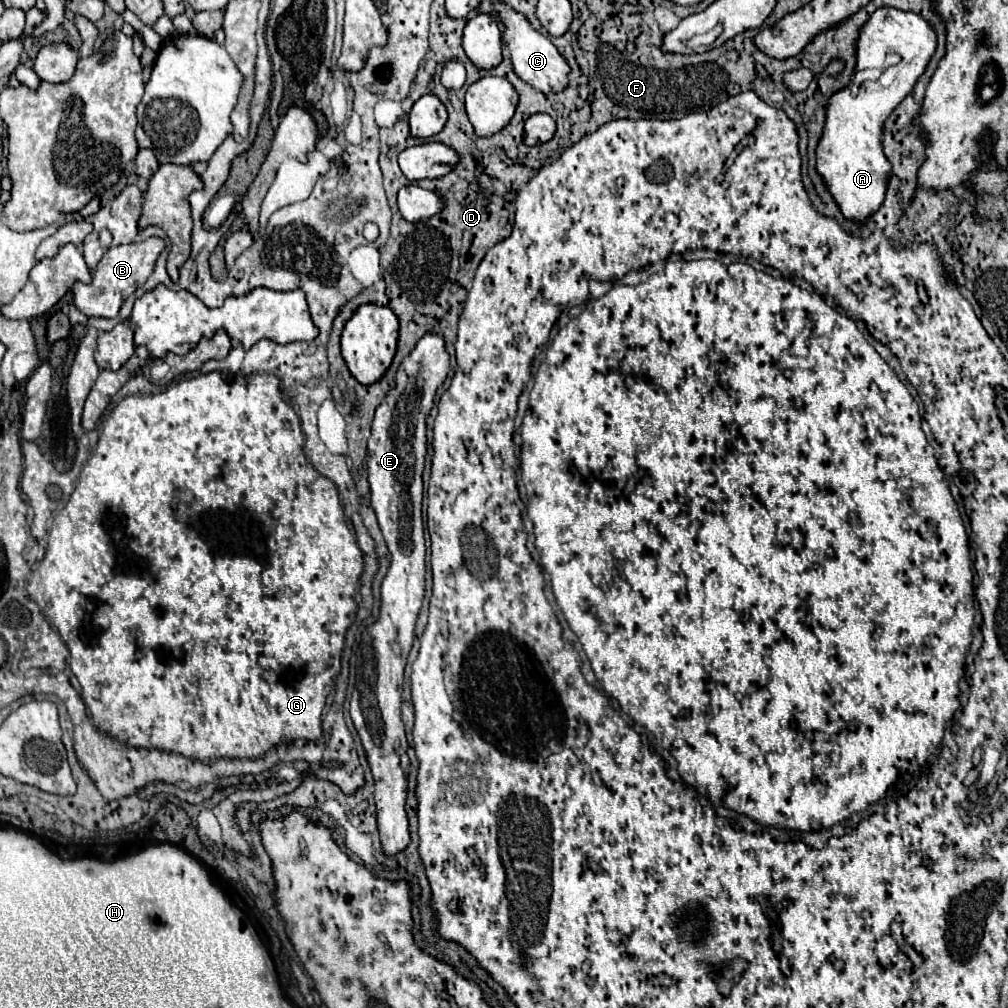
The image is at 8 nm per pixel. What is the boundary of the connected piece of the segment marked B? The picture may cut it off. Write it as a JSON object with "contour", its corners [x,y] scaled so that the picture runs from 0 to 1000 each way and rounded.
{"contour":[[[148,235],[146,239],[140,239],[140,241],[110,245],[100,255],[100,259],[96,261],[96,265],[92,269],[92,279],[90,281],[78,281],[76,279],[72,283],[74,285],[72,287],[72,291],[74,291],[74,305],[80,311],[84,311],[86,314],[116,314],[122,299],[130,291],[134,291],[134,287],[144,283],[144,279],[152,271],[156,255],[158,255],[158,251],[162,247],[164,247],[164,239],[158,237],[158,235]]]}

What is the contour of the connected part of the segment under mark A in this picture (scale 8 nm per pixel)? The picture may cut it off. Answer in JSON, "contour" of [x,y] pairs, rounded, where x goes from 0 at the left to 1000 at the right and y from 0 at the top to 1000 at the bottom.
{"contour":[[[870,9],[866,17],[856,25],[850,41],[852,66],[874,66],[878,55],[882,53],[890,53],[894,63],[888,64],[888,76],[874,74],[870,80],[854,82],[850,96],[844,96],[844,90],[838,86],[822,98],[820,122],[811,144],[811,170],[840,217],[858,219],[874,205],[884,174],[884,164],[874,146],[874,124],[882,112],[906,90],[910,78],[918,72],[928,49],[928,29],[922,21],[906,11]]]}

